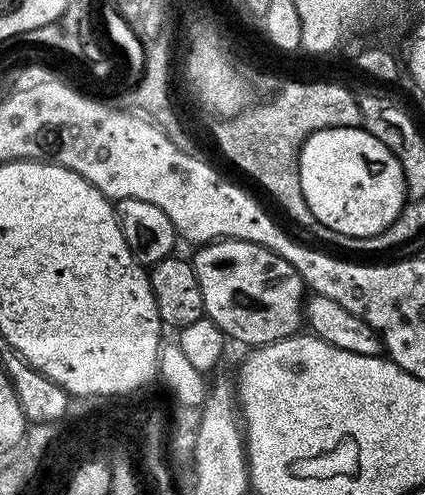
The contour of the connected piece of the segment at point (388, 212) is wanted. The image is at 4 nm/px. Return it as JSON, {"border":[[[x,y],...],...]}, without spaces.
{"border":[[[362,126],[330,127],[314,131],[299,150],[299,172],[301,193],[305,193],[305,201],[312,211],[314,222],[335,231],[336,236],[364,239],[389,229],[389,225],[393,225],[396,217],[403,212],[404,203],[409,199],[409,184],[403,175],[398,157]]]}

